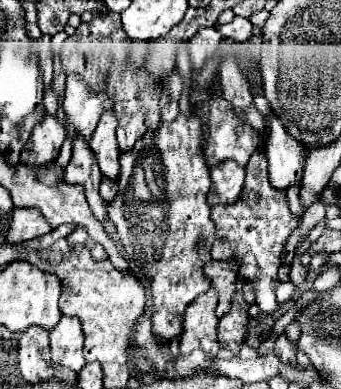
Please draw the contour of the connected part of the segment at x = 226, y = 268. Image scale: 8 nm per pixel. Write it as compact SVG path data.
M209 260L203 266L205 276L211 280L211 286L219 294L219 304L215 314L221 318L227 312L227 306L231 304L231 294L235 292L235 278L237 278L239 266L233 260Z

